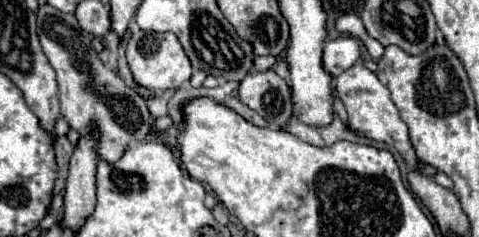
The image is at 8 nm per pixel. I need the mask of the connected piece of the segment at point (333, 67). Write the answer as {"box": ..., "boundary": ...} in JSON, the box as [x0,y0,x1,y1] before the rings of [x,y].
{"box":[322,37,360,77],"boundary":[[[338,37],[334,41],[324,43],[322,65],[332,77],[338,77],[346,69],[350,69],[358,59],[360,59],[360,47],[358,41],[352,37]]]}

